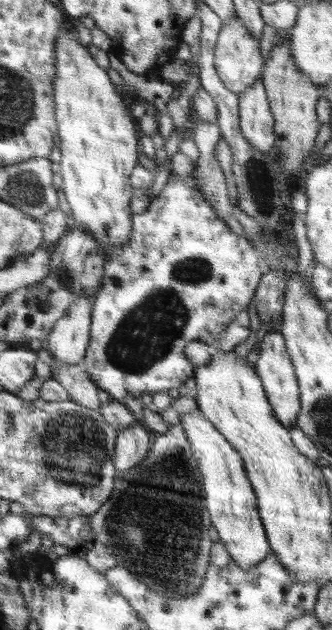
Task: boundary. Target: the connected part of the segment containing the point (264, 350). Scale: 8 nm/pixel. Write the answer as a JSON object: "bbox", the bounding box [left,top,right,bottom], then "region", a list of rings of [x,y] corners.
{"bbox":[255,330,301,429],"region":[[[273,330],[264,335],[264,339],[260,343],[260,355],[255,364],[255,371],[260,376],[260,381],[263,383],[266,397],[272,405],[275,417],[280,421],[280,424],[288,429],[296,427],[298,413],[301,409],[300,388],[282,333]]]}

